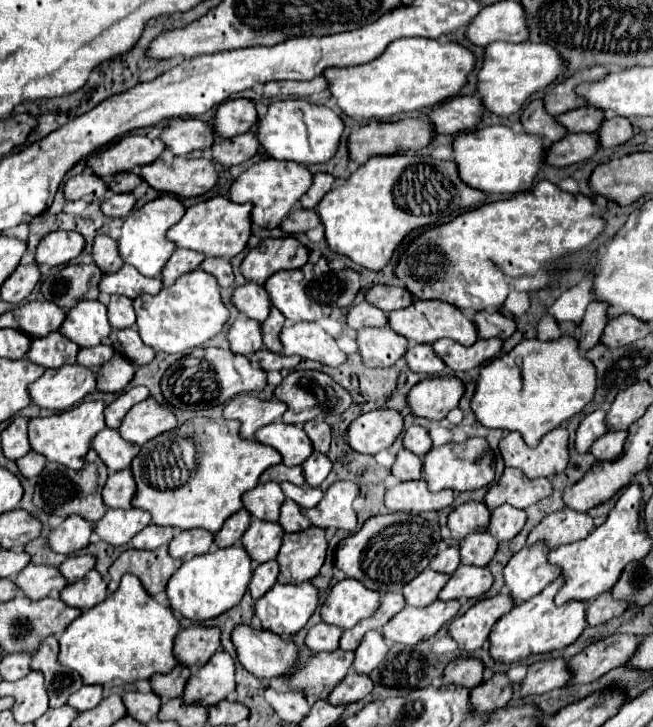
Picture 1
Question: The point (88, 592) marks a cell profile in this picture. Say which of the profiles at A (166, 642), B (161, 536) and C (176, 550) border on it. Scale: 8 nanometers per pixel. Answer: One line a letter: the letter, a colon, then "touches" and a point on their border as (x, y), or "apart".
A: touches (97, 603)
B: apart
C: apart

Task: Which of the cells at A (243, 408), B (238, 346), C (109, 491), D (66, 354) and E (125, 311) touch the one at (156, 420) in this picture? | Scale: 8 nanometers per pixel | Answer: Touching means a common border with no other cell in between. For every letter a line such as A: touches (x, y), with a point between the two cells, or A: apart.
A: apart
B: apart
C: apart
D: apart
E: apart

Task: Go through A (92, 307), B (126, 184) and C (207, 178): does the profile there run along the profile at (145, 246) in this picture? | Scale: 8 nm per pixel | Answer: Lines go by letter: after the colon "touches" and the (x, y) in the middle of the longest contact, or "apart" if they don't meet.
A: apart
B: apart
C: touches (173, 194)

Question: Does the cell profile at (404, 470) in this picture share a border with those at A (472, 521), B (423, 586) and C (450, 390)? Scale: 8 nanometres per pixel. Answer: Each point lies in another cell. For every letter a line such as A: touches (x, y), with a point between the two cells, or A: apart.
A: apart
B: apart
C: apart

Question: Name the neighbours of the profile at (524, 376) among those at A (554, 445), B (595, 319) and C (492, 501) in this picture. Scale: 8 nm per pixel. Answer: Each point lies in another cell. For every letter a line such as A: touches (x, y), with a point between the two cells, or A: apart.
A: touches (538, 442)
B: touches (579, 348)
C: apart

